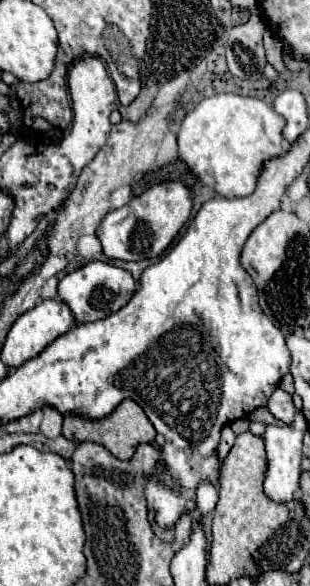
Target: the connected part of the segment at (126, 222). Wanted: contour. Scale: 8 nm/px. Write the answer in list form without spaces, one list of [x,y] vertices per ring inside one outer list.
[[[163,182],[151,186],[141,196],[133,198],[119,210],[111,210],[99,228],[99,242],[103,254],[111,260],[143,260],[159,256],[171,240],[179,234],[181,226],[189,220],[191,192],[181,182]]]

